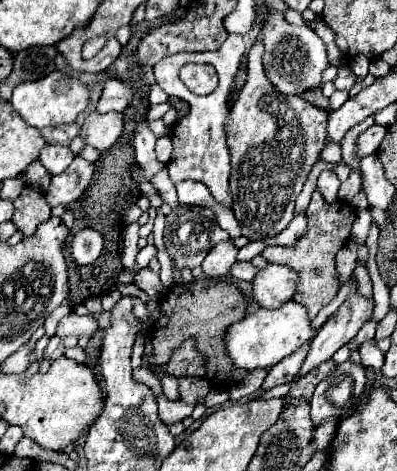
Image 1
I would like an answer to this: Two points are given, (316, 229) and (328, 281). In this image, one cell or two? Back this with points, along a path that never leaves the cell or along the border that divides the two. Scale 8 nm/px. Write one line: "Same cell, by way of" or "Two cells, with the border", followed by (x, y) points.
Same cell, by way of (317, 254)

